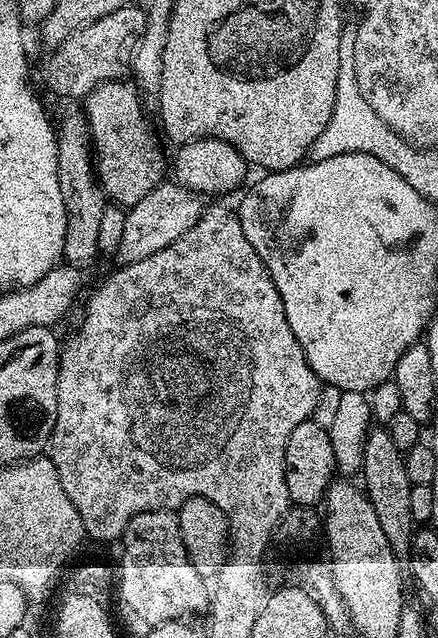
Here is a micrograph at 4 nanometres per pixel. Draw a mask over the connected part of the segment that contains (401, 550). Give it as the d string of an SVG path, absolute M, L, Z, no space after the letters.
M373 426L365 436L359 474L364 475L362 490L367 495L370 505L374 505L374 514L378 516L378 525L382 533L386 533L390 549L398 560L407 560L414 530L410 513L410 489L414 484L406 477L404 452L398 449L398 445L394 445L394 441L390 441L390 433L383 426Z

